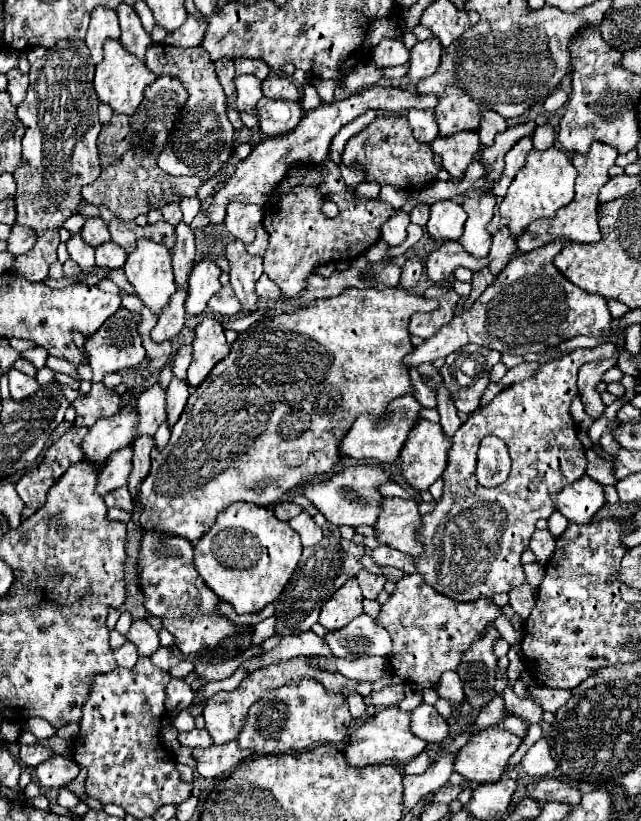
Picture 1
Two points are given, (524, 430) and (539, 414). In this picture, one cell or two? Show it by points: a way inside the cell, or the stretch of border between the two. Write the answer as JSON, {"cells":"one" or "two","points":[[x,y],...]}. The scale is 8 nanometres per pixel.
{"cells":"one","points":[[525,426]]}

